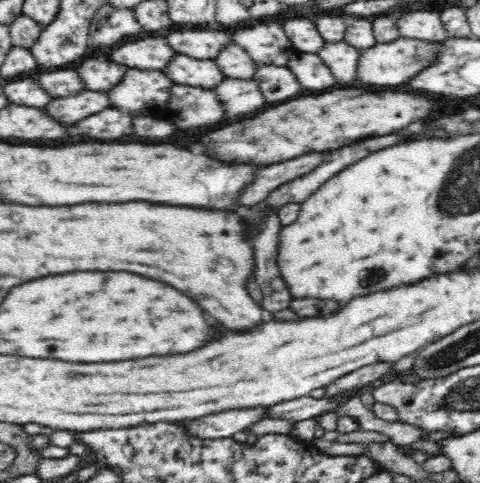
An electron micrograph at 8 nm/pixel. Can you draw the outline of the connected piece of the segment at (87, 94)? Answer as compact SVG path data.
M84 90L70 98L56 98L54 102L50 102L46 106L46 112L52 118L56 118L56 122L74 124L74 122L80 122L82 118L98 114L100 110L104 110L108 106L110 106L110 100L108 100L106 92Z

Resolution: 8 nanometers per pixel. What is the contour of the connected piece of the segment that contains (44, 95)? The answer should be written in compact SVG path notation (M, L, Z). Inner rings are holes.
M26 76L18 80L11 80L3 86L4 94L10 98L10 102L20 106L32 106L32 108L44 108L52 98L36 80Z

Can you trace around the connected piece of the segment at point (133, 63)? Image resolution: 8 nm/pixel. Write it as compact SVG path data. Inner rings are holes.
M141 38L112 48L111 56L112 61L128 64L133 69L164 70L174 54L162 38Z

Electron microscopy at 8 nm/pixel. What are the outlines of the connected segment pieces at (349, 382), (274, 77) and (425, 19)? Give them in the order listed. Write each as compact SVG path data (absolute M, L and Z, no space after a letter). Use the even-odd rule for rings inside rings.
M374 362L363 366L350 374L345 374L343 377L338 378L336 382L328 384L326 388L326 397L335 398L338 395L351 391L352 388L361 387L363 384L372 383L379 378L393 377L393 366L396 362Z
M260 66L254 80L258 82L262 94L270 102L284 102L290 100L292 96L302 96L310 94L300 86L296 76L284 68L284 66Z
M410 12L397 19L400 34L404 38L416 38L430 42L442 42L454 37L444 28L443 20L438 12Z

